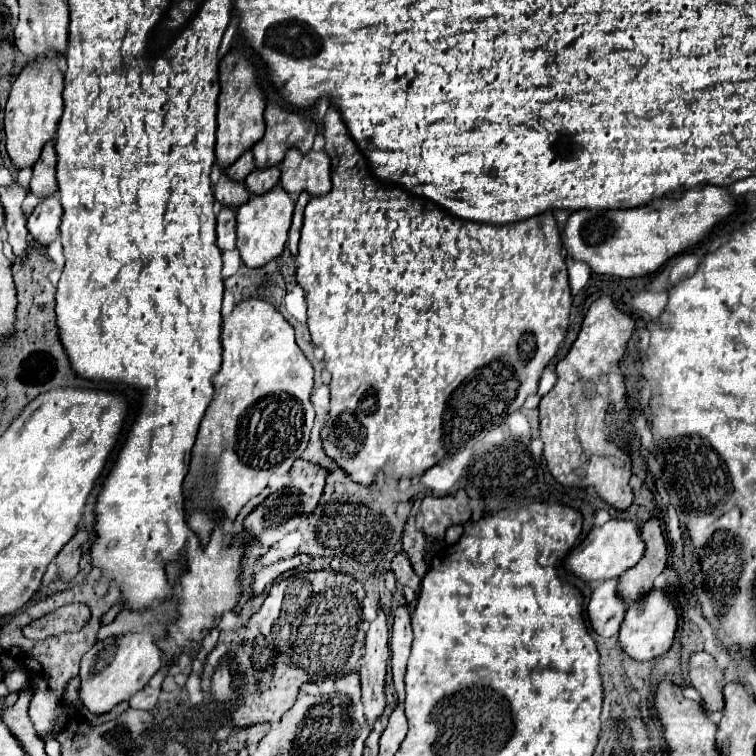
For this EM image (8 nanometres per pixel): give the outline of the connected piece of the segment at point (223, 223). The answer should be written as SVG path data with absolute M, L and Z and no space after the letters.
M223 206L217 214L217 246L219 250L235 248L235 210Z

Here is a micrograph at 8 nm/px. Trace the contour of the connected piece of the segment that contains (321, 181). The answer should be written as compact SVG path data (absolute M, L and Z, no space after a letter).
M289 150L281 166L281 186L289 190L289 194L299 194L293 212L293 224L289 230L289 250L297 255L299 230L303 226L303 210L311 196L321 196L331 190L331 160L327 152L311 150L309 154L301 154L299 150Z

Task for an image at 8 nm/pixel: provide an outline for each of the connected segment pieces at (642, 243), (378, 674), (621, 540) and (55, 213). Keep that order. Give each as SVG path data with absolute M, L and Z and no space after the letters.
M721 186L687 190L681 198L653 200L629 210L577 210L563 228L563 248L573 260L591 266L595 274L635 278L657 272L669 258L701 242L707 232L735 210L731 194Z
M379 608L377 618L371 622L367 640L365 640L365 654L361 666L361 700L365 708L365 720L373 728L373 724L381 718L385 710L385 676L389 664L389 630L387 618Z
M613 518L607 524L603 524L601 528L593 528L587 534L587 538L567 554L563 568L565 568L565 572L581 578L587 584L611 580L611 578L619 578L625 570L629 570L633 564L637 564L639 558L643 556L643 552L645 552L645 544L641 540L639 528L629 520Z
M53 194L43 198L35 208L35 212L27 218L27 230L41 246L49 246L59 236L59 222L61 222L61 204L59 196Z

